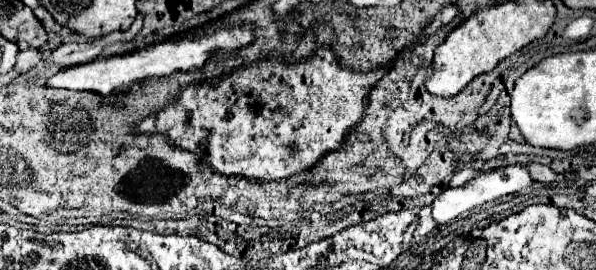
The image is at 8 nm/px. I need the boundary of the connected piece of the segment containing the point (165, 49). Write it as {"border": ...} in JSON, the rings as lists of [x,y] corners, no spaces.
{"border":[[[249,25],[235,27],[235,29],[219,29],[211,35],[201,35],[201,39],[185,39],[179,43],[157,43],[153,47],[147,47],[143,51],[135,51],[129,55],[111,55],[105,59],[95,59],[83,65],[73,65],[65,71],[59,71],[53,75],[47,85],[49,87],[63,87],[73,91],[99,91],[101,95],[109,95],[115,91],[127,91],[133,81],[141,81],[145,77],[163,77],[171,75],[173,71],[189,71],[193,67],[203,67],[209,57],[217,51],[229,51],[235,53],[239,47],[249,45],[253,41],[253,33]]]}

